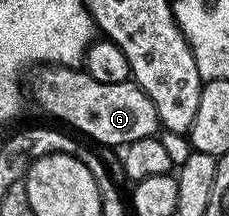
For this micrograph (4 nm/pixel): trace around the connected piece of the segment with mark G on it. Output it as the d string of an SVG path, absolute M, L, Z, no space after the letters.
M42 65L34 68L28 77L28 92L29 89L33 92L43 112L58 117L62 126L70 125L65 126L70 130L78 129L73 131L82 138L90 137L85 139L97 145L124 147L135 143L135 139L147 139L158 132L155 103L131 79L123 83L99 83L84 68L68 65Z

